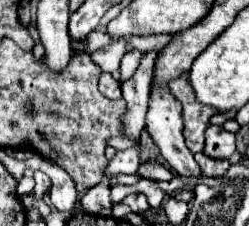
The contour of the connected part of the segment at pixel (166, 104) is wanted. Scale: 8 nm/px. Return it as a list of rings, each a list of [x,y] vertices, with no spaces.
[[[152,87],[152,99],[150,99],[150,105],[148,105],[148,113],[146,113],[146,129],[150,133],[150,137],[154,139],[154,143],[158,145],[162,157],[166,159],[166,163],[182,177],[200,177],[200,167],[192,155],[192,151],[186,147],[184,143],[184,135],[182,130],[184,129],[182,120],[182,107],[180,103],[174,103],[174,97],[168,93],[170,89],[162,91],[162,89],[156,89]]]

